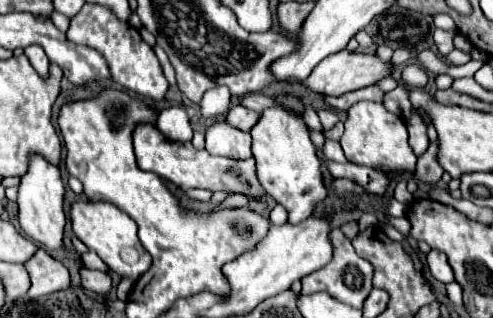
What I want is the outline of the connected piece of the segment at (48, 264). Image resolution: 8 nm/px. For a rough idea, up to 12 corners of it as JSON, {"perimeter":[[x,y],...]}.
{"perimeter":[[38,249],[26,263],[30,299],[70,287],[68,269]]}

